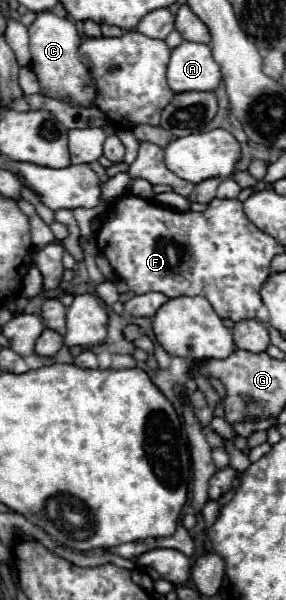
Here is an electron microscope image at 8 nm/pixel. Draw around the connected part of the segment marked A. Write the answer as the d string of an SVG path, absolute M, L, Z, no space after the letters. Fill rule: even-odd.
M182 41L172 49L166 77L174 93L214 91L222 79L220 67L212 59L210 47L192 41Z

